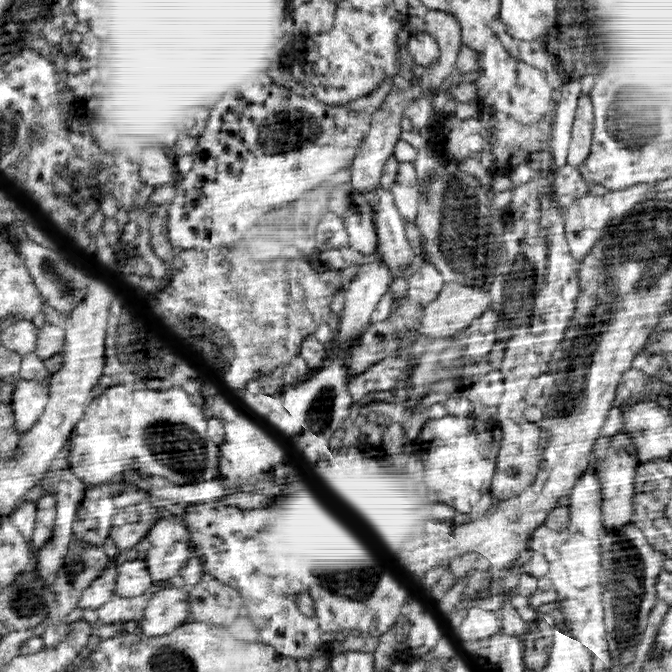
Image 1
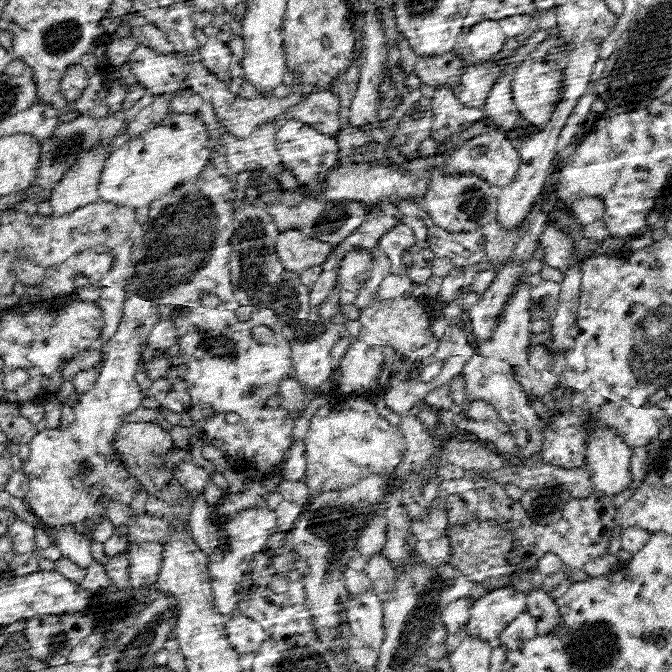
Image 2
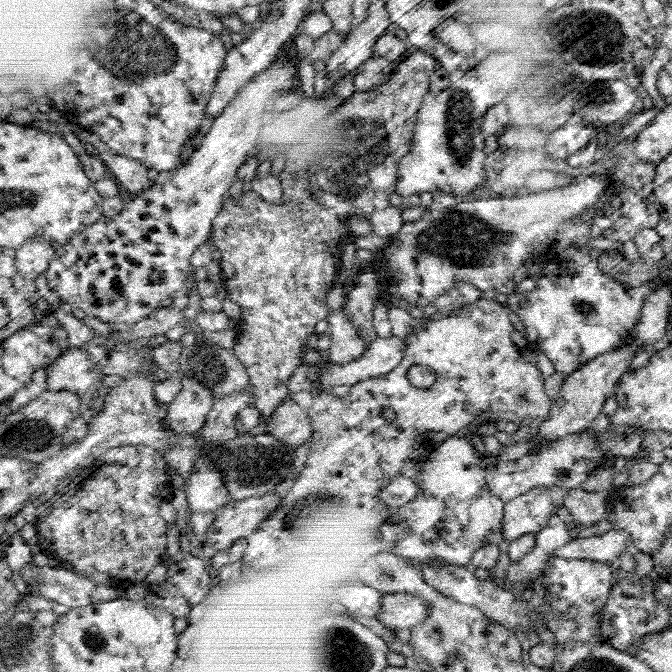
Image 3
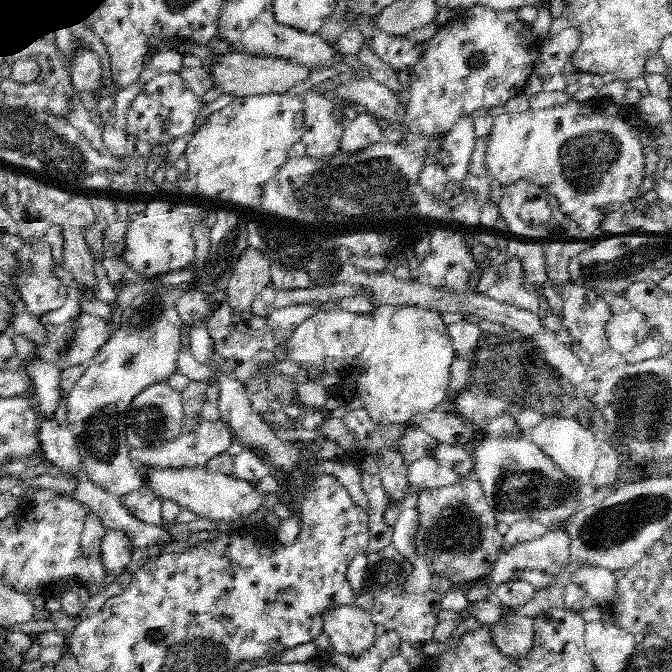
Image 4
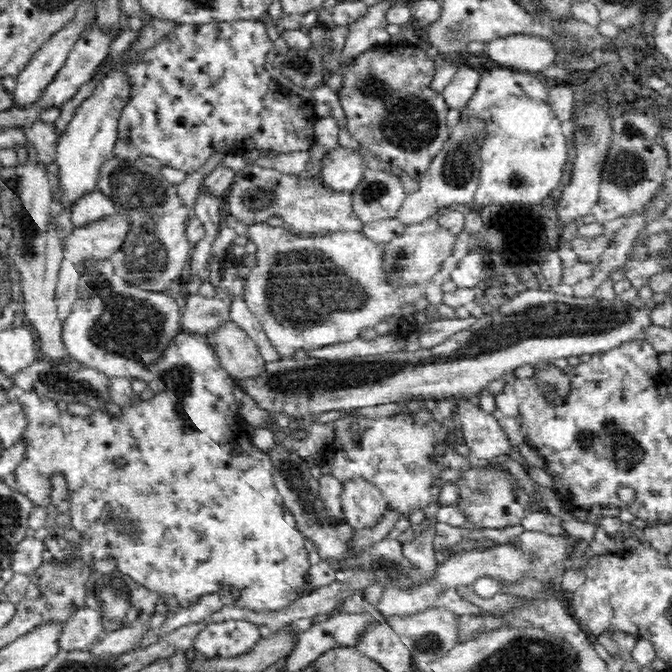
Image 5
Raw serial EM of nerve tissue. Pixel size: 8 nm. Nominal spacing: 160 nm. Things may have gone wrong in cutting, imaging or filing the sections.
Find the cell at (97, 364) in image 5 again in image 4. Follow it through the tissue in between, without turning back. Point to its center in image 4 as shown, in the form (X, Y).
(146, 347)

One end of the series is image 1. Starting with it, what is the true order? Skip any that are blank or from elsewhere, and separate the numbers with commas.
1, 3, 2, 4, 5

